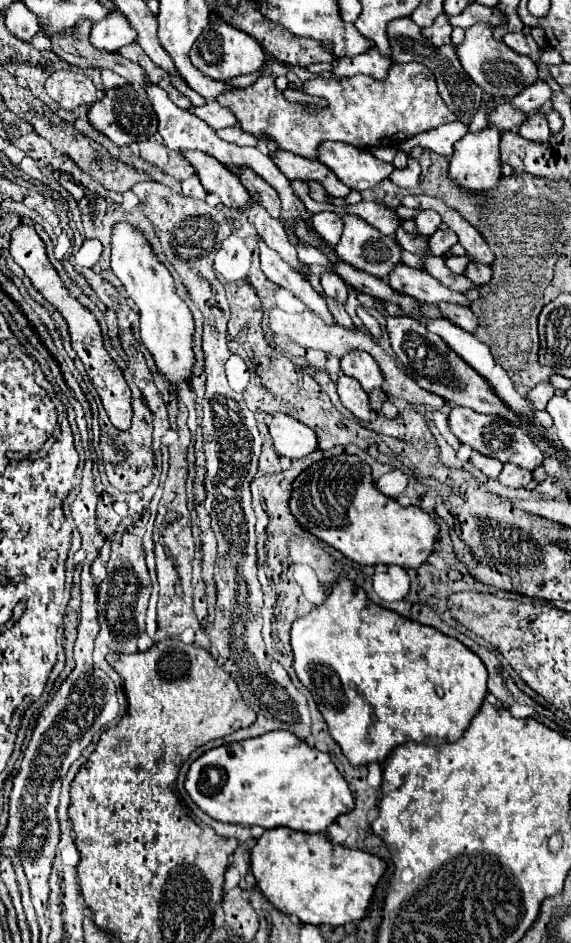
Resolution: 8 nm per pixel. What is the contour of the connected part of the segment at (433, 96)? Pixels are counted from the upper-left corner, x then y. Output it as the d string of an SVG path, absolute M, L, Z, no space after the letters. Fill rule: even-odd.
M392 64L384 80L372 80L360 74L344 80L316 78L304 82L302 92L324 98L326 106L310 102L290 104L282 92L276 90L272 76L260 76L244 90L222 92L216 102L234 112L244 132L262 134L274 140L278 148L310 160L316 160L318 146L326 140L346 142L356 148L388 144L396 148L406 138L456 120L440 98L436 80L424 64Z

